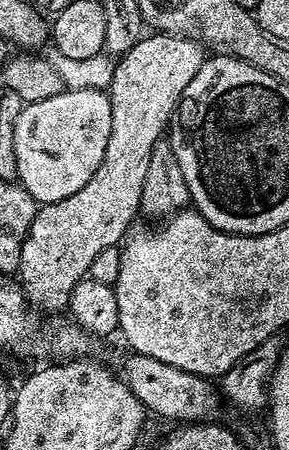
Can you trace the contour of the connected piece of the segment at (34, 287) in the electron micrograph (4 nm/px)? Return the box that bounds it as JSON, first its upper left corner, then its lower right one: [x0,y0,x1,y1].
[16,31,208,315]

